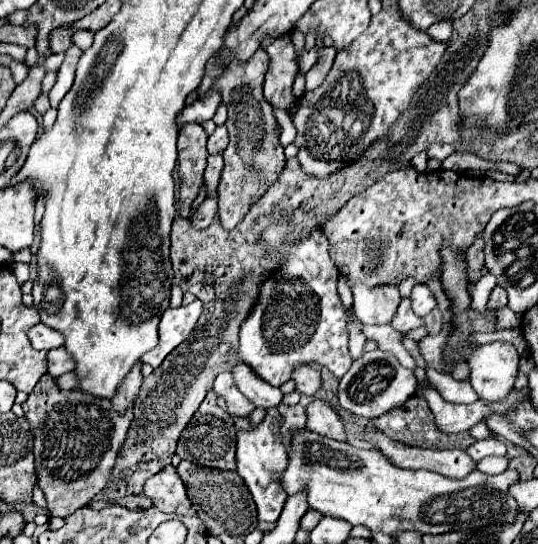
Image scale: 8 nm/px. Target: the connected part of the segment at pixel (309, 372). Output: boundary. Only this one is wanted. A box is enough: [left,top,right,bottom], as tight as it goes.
[291,367,323,397]

